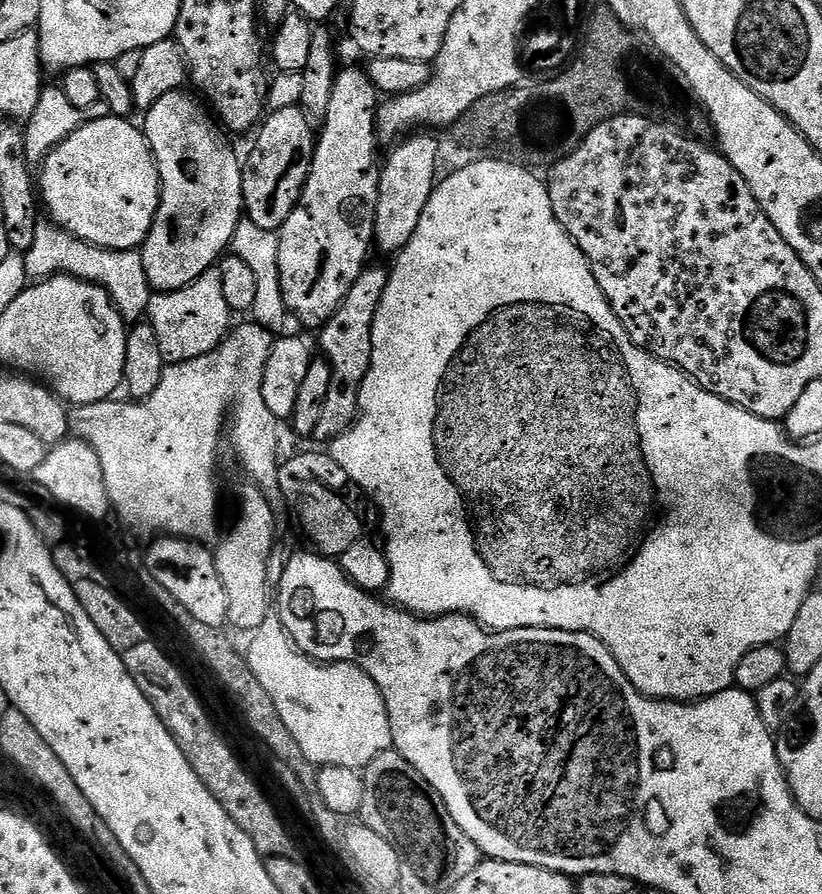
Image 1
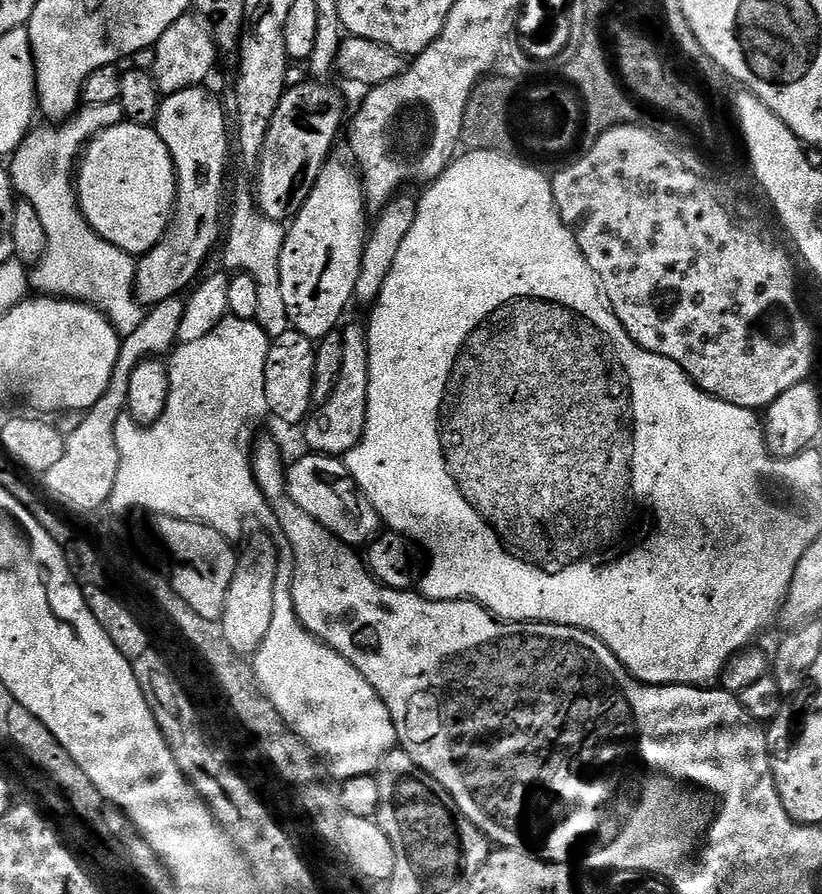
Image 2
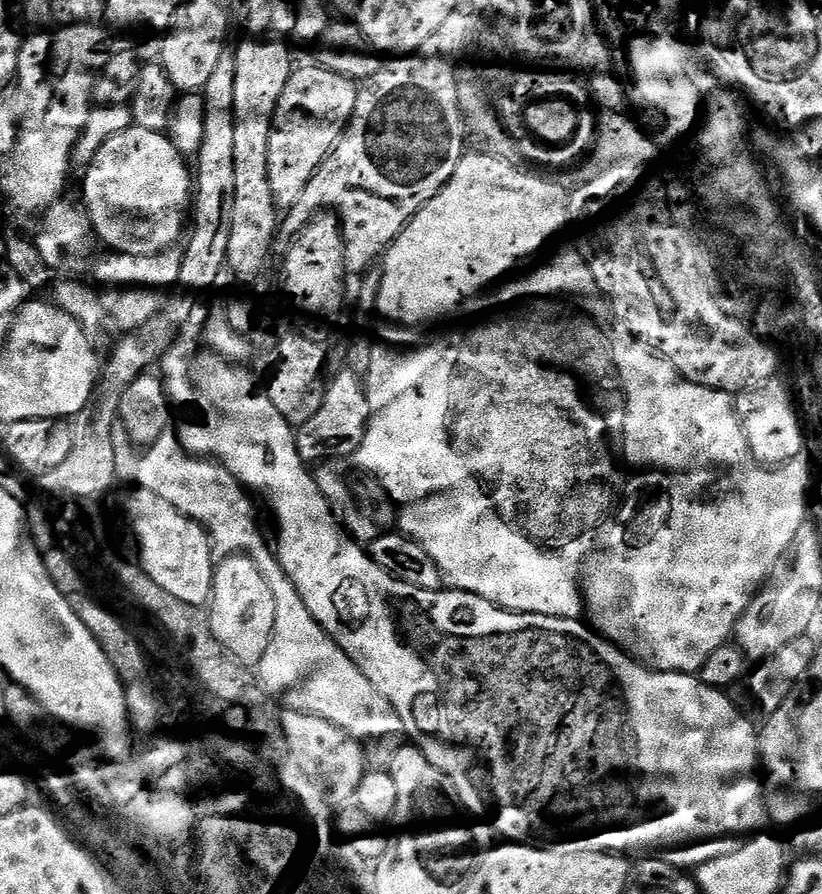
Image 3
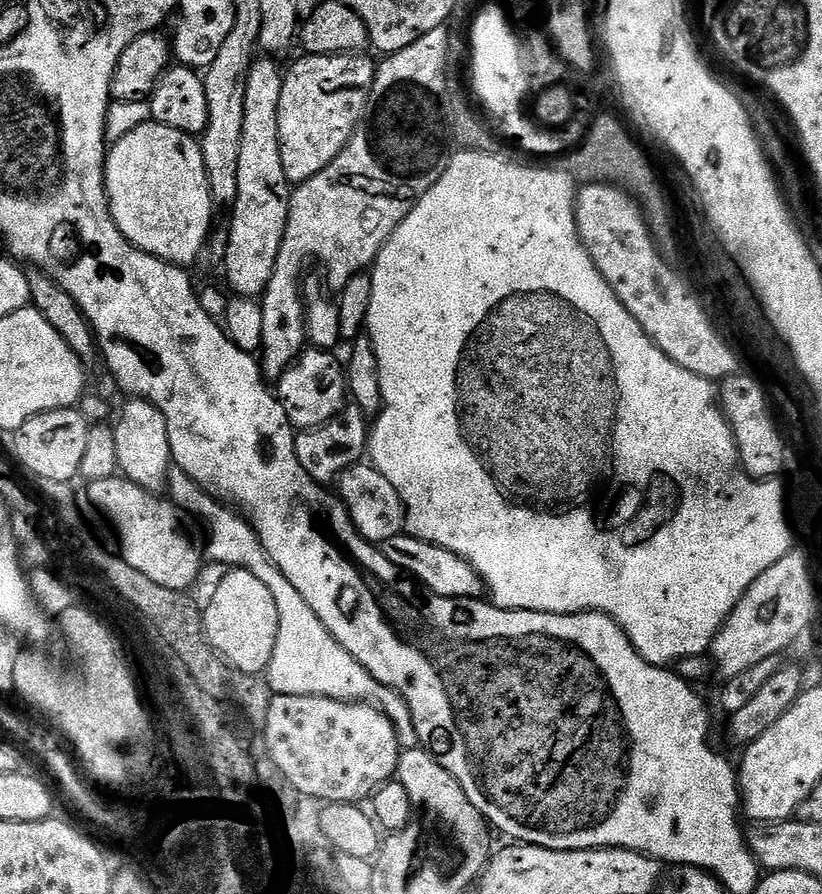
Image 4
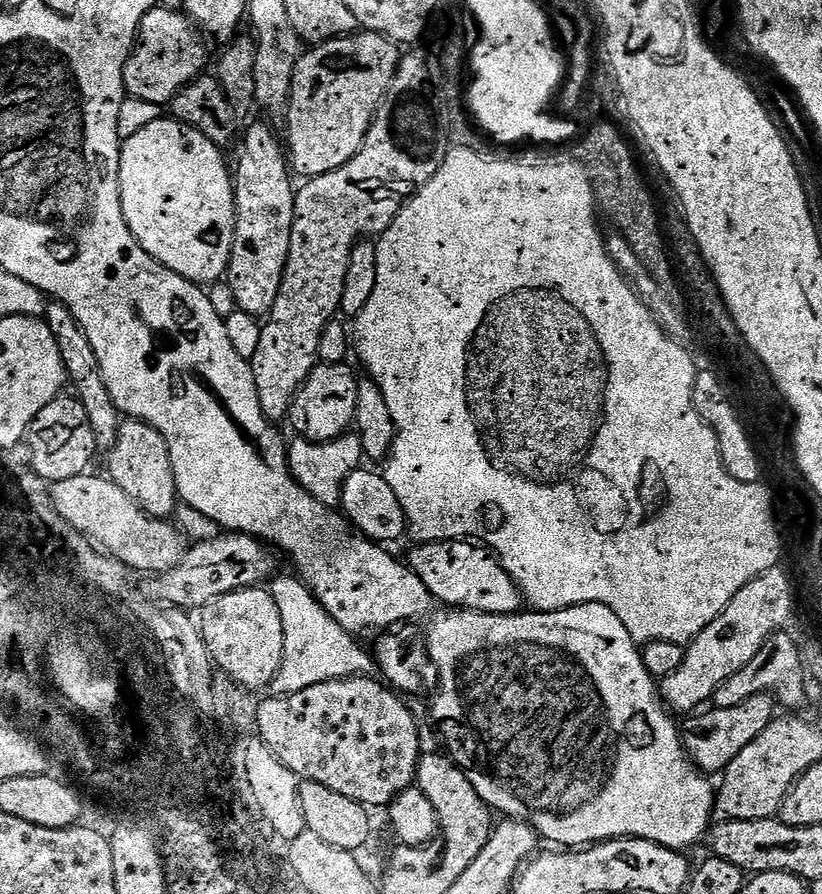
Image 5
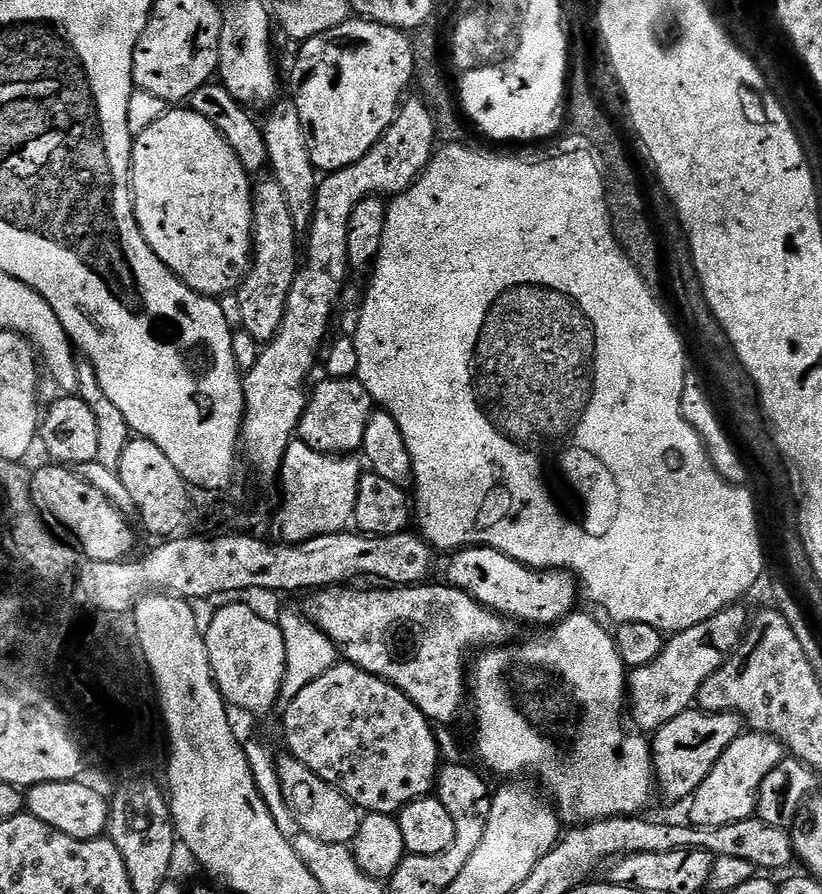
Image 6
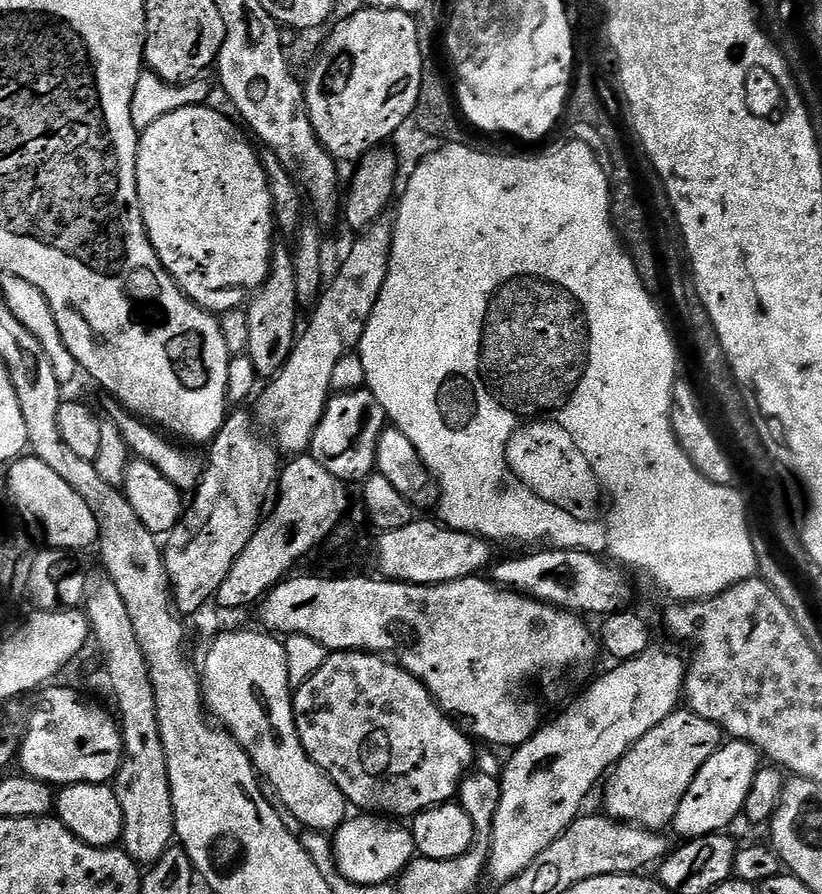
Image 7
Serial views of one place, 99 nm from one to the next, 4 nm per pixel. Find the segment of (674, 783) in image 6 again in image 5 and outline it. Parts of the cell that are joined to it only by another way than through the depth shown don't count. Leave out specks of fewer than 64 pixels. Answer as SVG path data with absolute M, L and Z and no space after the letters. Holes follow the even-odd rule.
M771 695L748 696L741 704L732 704L729 708L712 708L709 712L701 711L682 724L682 741L684 751L691 763L701 773L723 773L729 762L743 750L746 745L772 723L774 719L774 700Z

